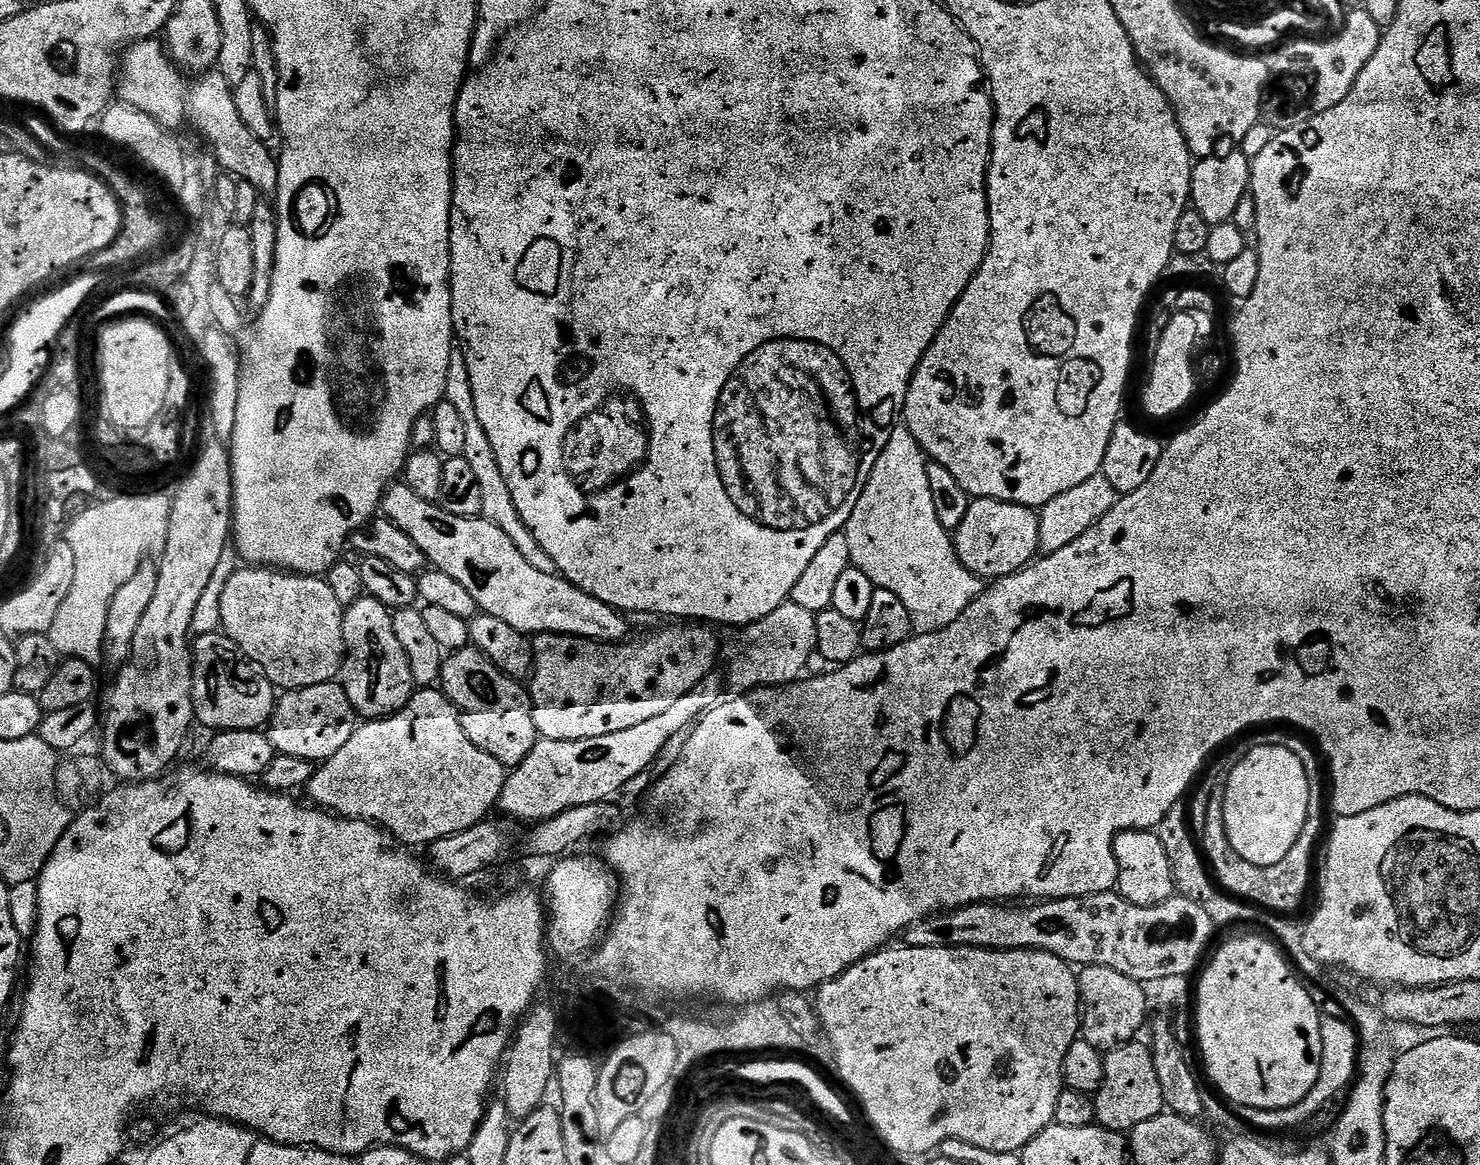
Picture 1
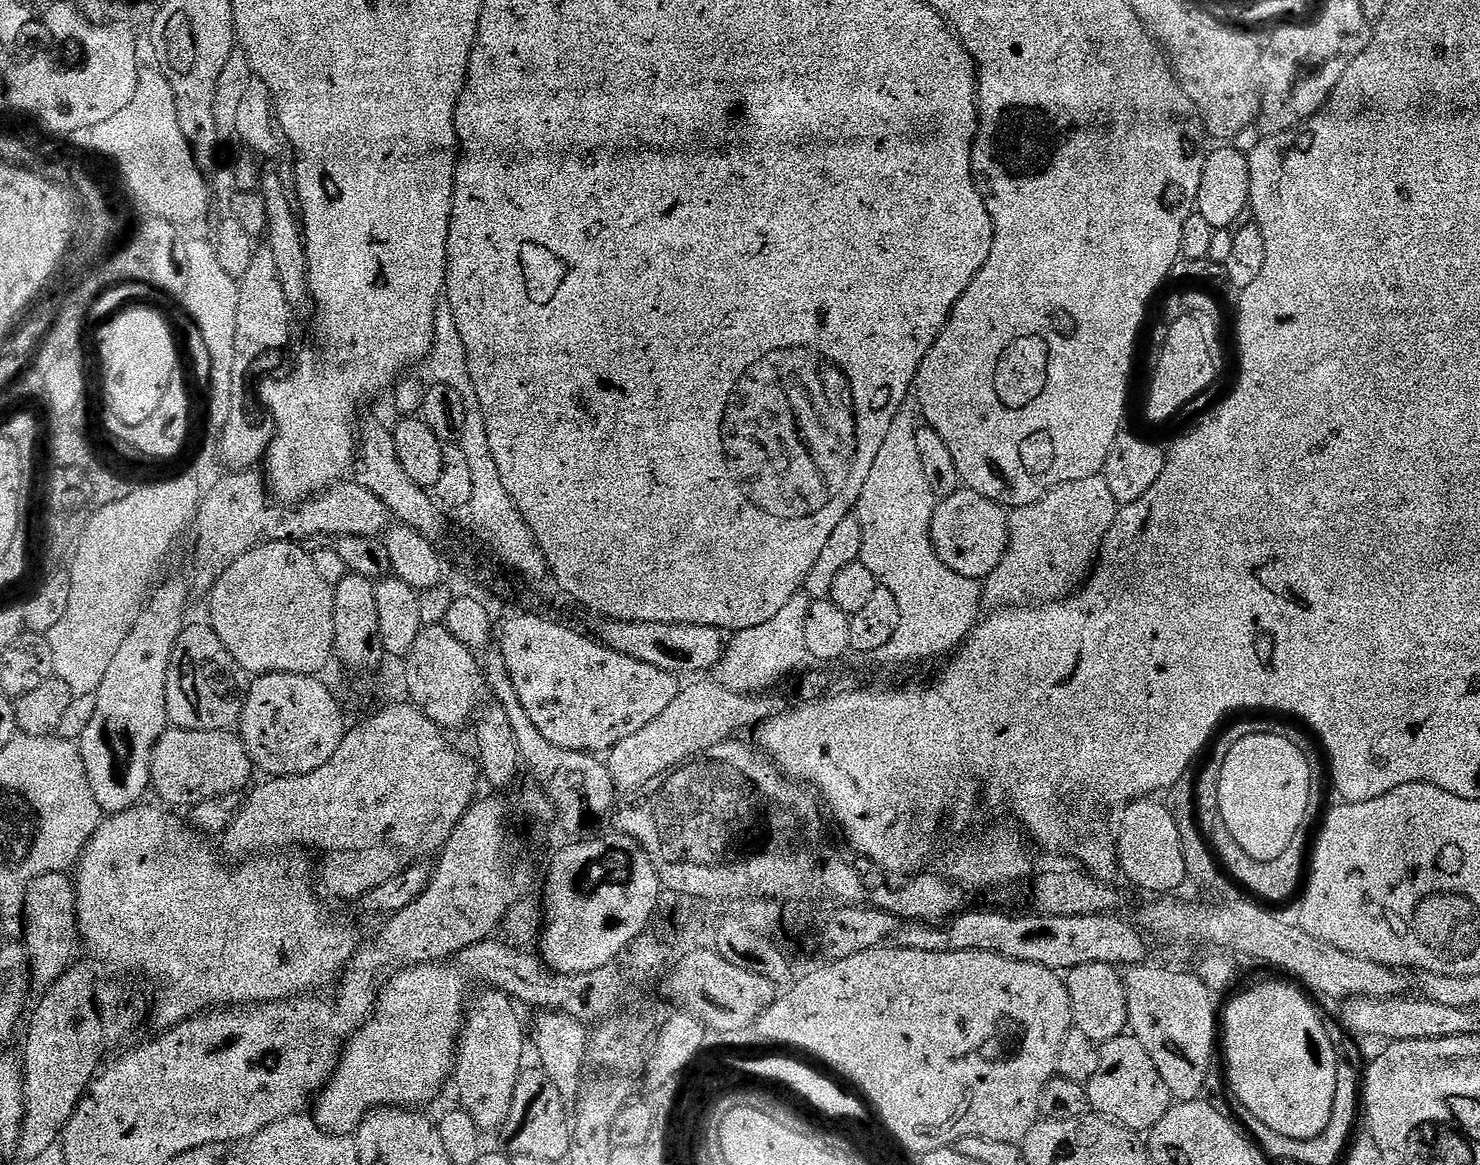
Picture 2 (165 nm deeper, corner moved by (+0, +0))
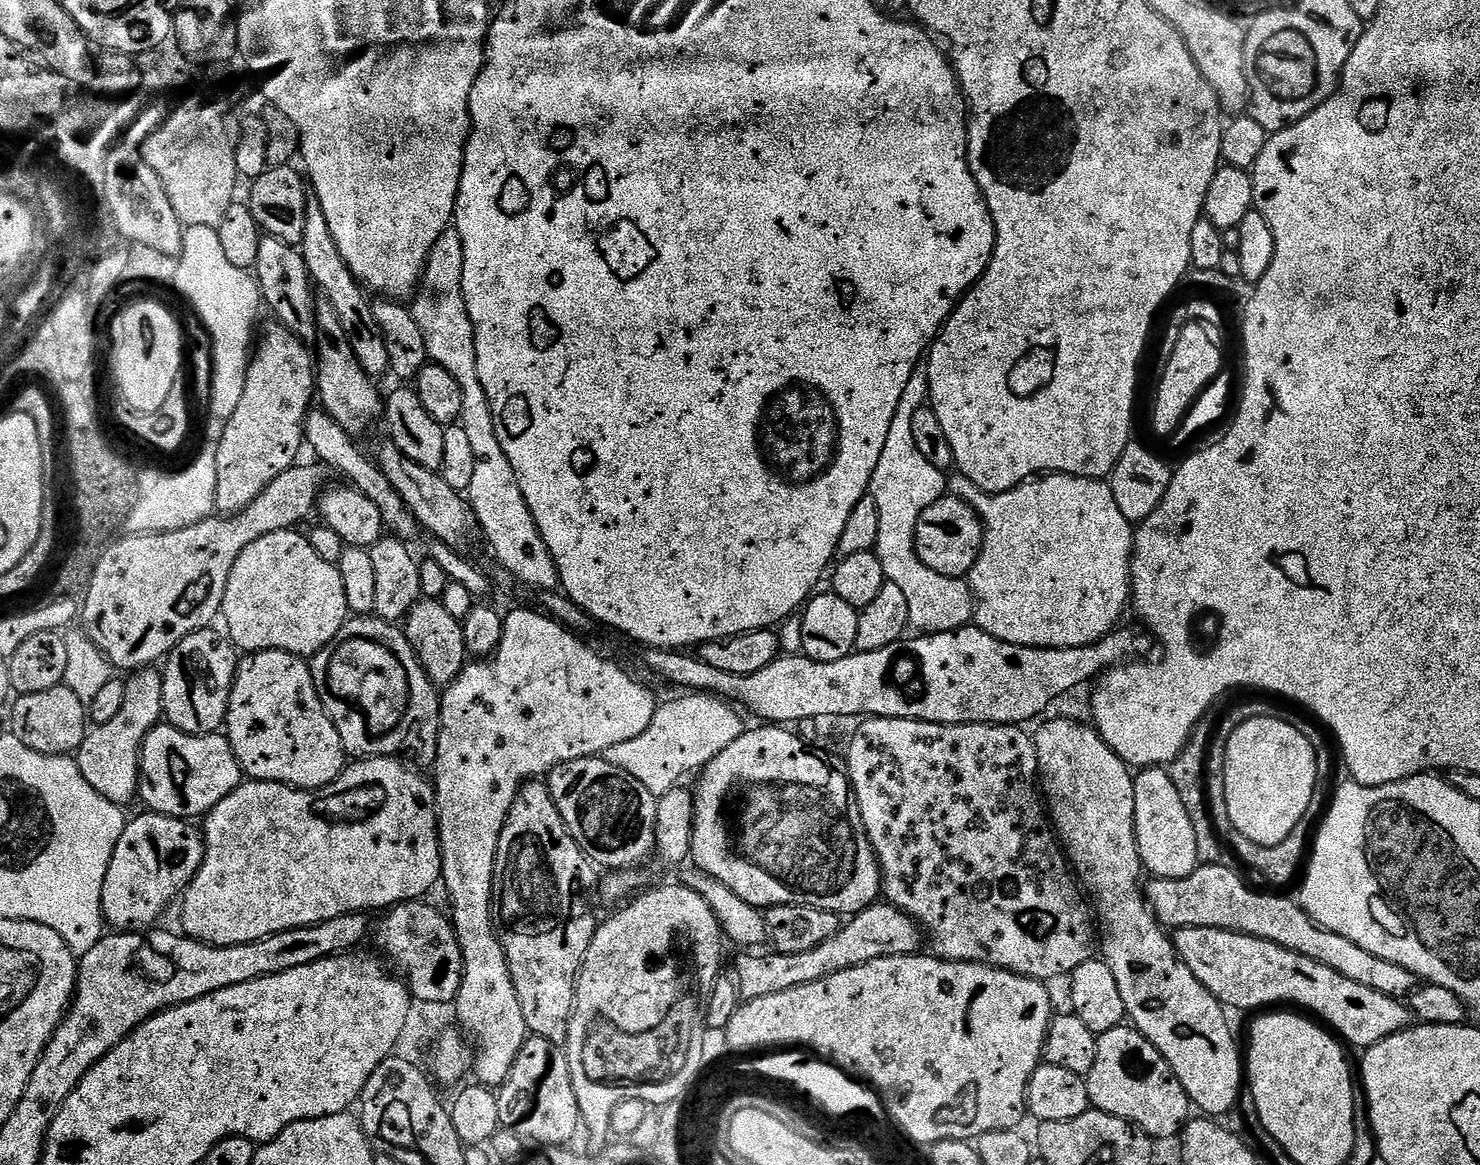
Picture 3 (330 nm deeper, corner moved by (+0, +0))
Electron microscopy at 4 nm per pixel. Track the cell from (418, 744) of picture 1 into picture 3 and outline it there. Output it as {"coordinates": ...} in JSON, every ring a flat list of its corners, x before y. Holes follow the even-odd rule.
{"coordinates":[[369,756,349,763,340,776,325,788,292,788,289,784,279,784,269,780,241,782,229,796,222,798,214,806,202,824,204,841,204,861,200,872,183,893,184,913,180,920,184,923,183,935,191,936,204,944,213,944,216,948,229,948,239,944,258,942,267,936,273,936,286,930,305,928,338,918,351,912,367,913,368,908,391,909,397,904,416,902,431,890,441,879,440,870,440,830,436,819,436,793,433,785,428,784,416,772,411,772,399,759,390,756]]}

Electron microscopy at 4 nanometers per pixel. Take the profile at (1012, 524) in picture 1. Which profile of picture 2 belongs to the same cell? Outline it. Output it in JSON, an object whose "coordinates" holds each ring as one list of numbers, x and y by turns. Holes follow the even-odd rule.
{"coordinates":[[960,487,950,494,950,498,939,501,932,515,932,544,936,547,938,558,942,558,942,562,962,578,981,582,987,580,994,570,998,570,998,562,1002,562,1008,549,1008,518,1009,513,1001,505,974,490]]}

